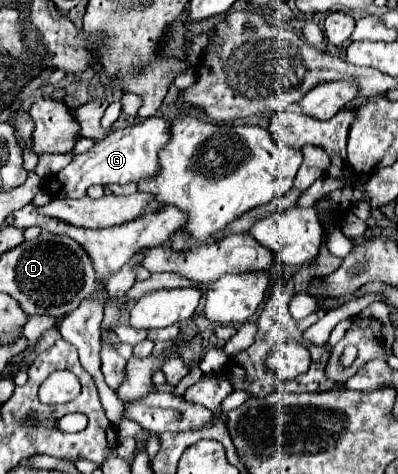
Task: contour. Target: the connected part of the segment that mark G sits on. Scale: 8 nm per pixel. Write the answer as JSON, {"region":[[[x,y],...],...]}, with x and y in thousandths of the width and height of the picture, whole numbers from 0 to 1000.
{"region":[[[374,247],[364,255],[349,255],[339,264],[324,264],[314,272],[299,272],[279,285],[279,293],[259,293],[254,302],[239,302],[224,319],[204,327],[183,327],[183,340],[153,357],[138,369],[138,382],[148,382],[148,411],[163,411],[173,420],[198,420],[219,411],[219,395],[229,390],[314,390],[314,386],[349,386],[354,378],[379,378],[394,369],[394,319],[415,310],[425,297],[425,251],[415,247]]]}

